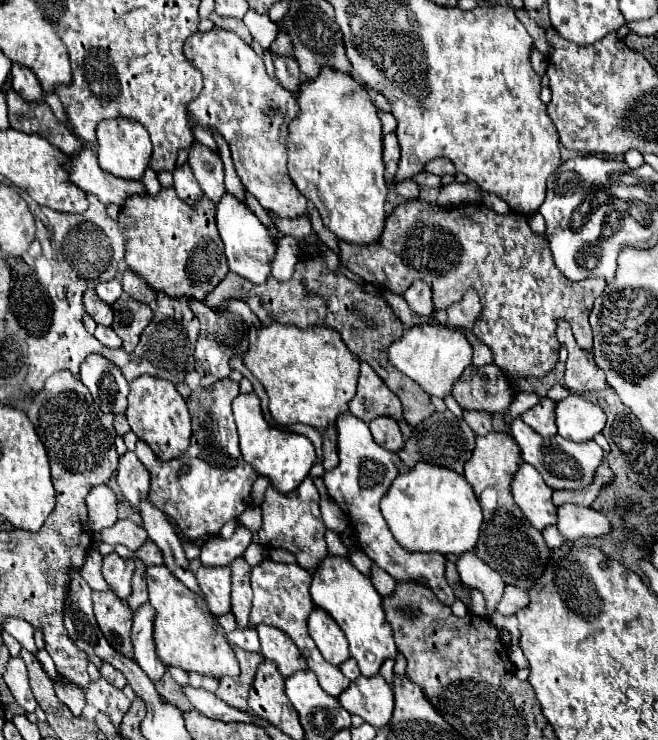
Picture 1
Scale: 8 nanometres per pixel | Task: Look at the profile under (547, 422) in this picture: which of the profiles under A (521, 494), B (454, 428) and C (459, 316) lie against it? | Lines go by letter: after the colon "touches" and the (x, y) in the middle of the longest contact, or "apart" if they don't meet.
A: apart
B: apart
C: apart

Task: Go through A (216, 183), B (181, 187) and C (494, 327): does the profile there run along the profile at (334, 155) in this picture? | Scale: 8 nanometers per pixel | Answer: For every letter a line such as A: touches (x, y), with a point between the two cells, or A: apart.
A: apart
B: apart
C: touches (366, 243)

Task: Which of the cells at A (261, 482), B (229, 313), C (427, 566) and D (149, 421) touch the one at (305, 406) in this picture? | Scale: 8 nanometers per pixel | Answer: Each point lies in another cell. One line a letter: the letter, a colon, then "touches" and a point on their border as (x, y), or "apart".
A: apart
B: touches (248, 337)
C: touches (340, 414)
D: apart

